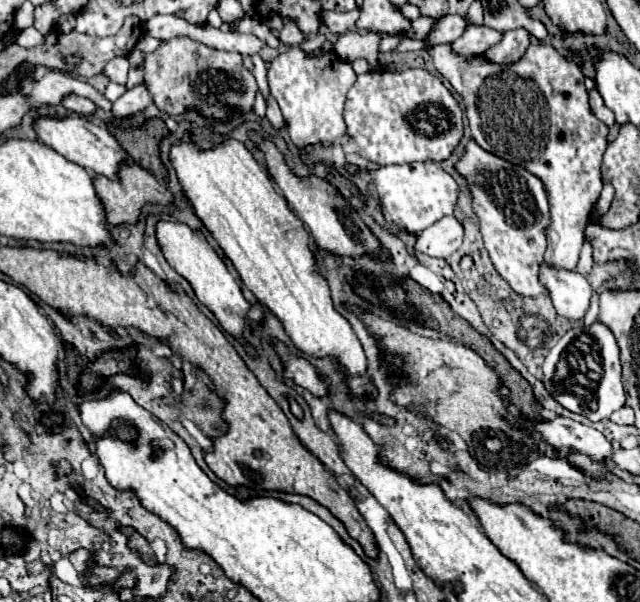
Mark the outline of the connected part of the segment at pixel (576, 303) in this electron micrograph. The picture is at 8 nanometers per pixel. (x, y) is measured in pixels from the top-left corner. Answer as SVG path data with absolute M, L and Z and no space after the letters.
M544 263L540 265L540 281L550 295L558 315L570 319L570 321L580 321L584 319L588 307L590 307L590 297L592 297L592 287L582 277L578 271L564 271L564 269L552 269L546 267Z

